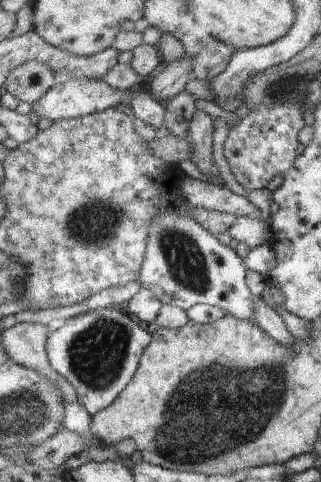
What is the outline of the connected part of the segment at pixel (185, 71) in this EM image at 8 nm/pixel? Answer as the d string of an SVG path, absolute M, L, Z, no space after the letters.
M185 57L166 65L164 70L147 85L150 93L159 102L166 104L175 96L185 92L188 82L194 78L191 62L193 62L191 58Z

